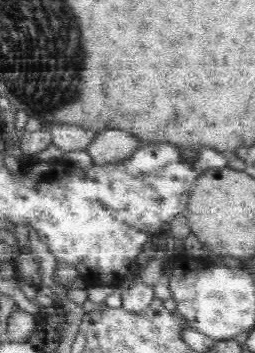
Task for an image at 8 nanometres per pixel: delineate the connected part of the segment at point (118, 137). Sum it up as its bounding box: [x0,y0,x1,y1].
[85,131,140,166]

